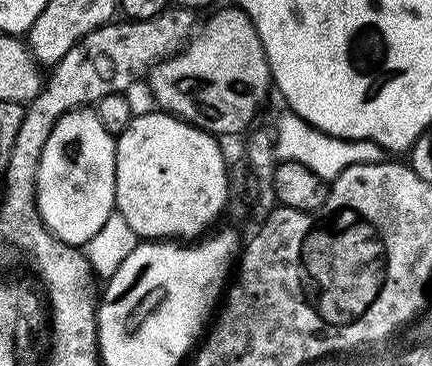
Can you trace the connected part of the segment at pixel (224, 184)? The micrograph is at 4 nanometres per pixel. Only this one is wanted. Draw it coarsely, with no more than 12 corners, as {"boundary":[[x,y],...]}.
{"boundary":[[171,113],[116,138],[115,209],[197,239],[229,201],[216,136]]}

